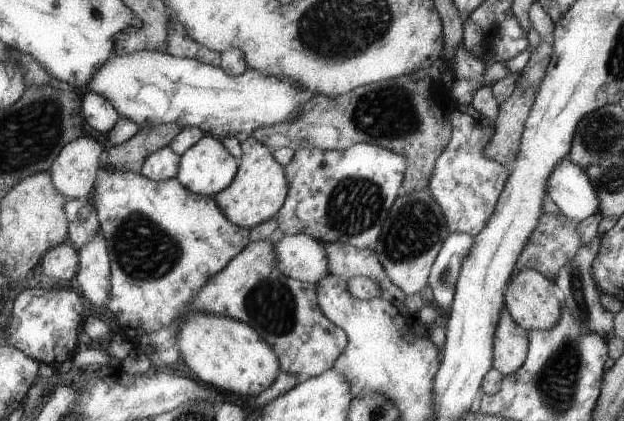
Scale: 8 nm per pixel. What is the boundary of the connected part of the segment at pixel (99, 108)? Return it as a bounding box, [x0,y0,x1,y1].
[80,93,121,133]

